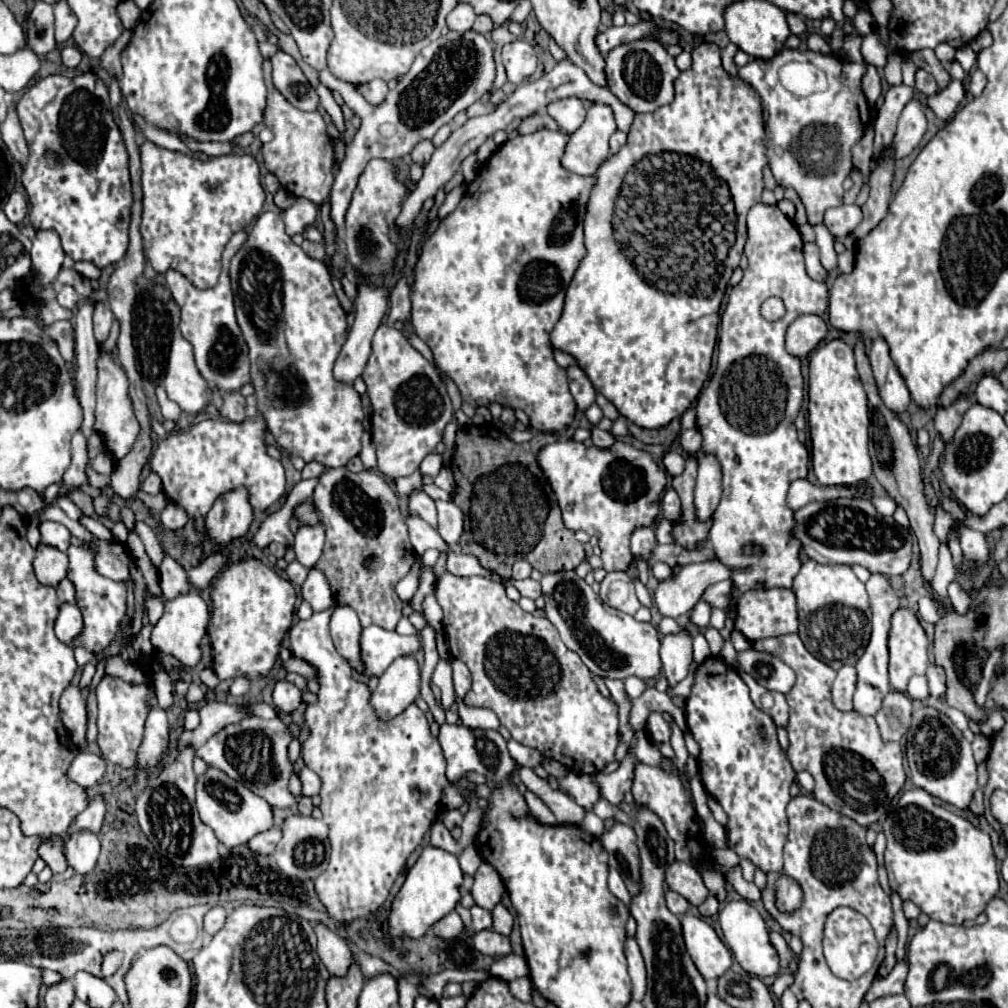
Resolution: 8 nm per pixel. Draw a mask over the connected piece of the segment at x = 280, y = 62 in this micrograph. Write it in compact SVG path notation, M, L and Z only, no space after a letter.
M277 51L271 57L271 63L273 83L283 93L283 97L301 111L315 111L319 107L319 97L315 89L309 85L303 71L299 69L297 61L291 55Z

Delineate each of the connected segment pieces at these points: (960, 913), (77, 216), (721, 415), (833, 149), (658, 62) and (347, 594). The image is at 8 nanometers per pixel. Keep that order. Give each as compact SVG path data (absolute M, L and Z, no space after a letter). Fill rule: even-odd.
M923 789L905 791L897 807L885 819L883 833L887 837L885 869L889 875L891 889L897 891L901 899L913 901L931 919L949 925L961 925L965 919L975 919L979 913L983 913L987 903L997 895L999 873L997 873L997 859L989 835L977 829L967 819L943 807L937 807L927 791Z
M83 73L73 79L47 75L23 93L17 101L17 113L29 145L29 159L23 165L21 183L29 197L29 221L33 229L55 229L61 237L65 253L73 261L89 261L99 269L121 261L129 243L129 157L119 127L111 115L109 91L105 83L93 73Z
M759 203L759 205L755 205L755 207L749 211L749 217L747 217L747 243L745 243L745 255L747 255L747 259L749 259L749 265L747 265L747 269L745 269L745 275L743 275L741 283L735 285L735 287L731 289L731 293L729 293L727 307L725 307L725 311L723 311L723 315L721 315L721 331L719 331L719 345L717 345L719 355L717 355L715 375L711 377L711 381L707 383L707 387L701 391L701 395L699 395L699 399L697 399L697 405L695 405L695 411L697 411L697 429L699 429L699 433L703 435L703 453L715 453L717 459L719 459L719 463L721 463L721 467L723 467L723 497L721 497L721 503L719 503L717 511L713 513L713 527L711 527L711 531L709 531L709 541L711 541L711 545L713 545L713 549L715 549L715 557L717 557L723 565L735 569L735 577L731 577L731 579L733 579L733 583L739 587L741 593L747 591L747 589L791 587L791 585L793 585L793 579L795 579L795 573L797 573L799 567L801 567L801 561L799 561L801 543L799 543L799 539L793 535L793 529L795 529L795 511L787 505L787 491L789 491L791 481L801 479L801 477L807 477L809 453L807 453L805 445L799 443L799 439L797 439L797 429L795 429L795 423L793 423L795 417L797 417L797 413L799 413L799 409L801 409L801 403L803 403L803 377L801 377L799 359L793 357L793 355L789 355L789 353L785 351L785 331L787 331L787 327L789 327L797 317L801 317L801 315L823 315L823 313L827 311L827 305L829 305L829 301L827 301L827 297L829 297L827 285L813 281L813 279L807 277L807 273L805 273L805 263L803 263L801 247L803 247L803 241L801 241L801 235L799 235L799 231L797 231L795 223L793 223L789 217L785 217L775 205L763 205L763 203ZM769 297L781 297L783 303L785 303L785 309L787 309L787 313L785 313L779 321L773 321L773 323L767 321L767 319L763 319L761 313L759 313L761 303L763 303L765 299L769 299ZM747 545L757 545L757 547L761 547L763 557L743 557L743 549L745 549ZM739 565L747 565L749 569L743 573L743 569L739 569Z
M783 47L771 59L751 59L745 67L739 67L739 77L753 85L763 101L767 155L775 181L783 189L793 189L799 195L809 225L823 223L825 209L843 203L843 181L853 169L851 149L863 137L871 119L869 103L861 91L865 69L867 63L855 63L849 57L841 59L789 47ZM787 61L815 63L827 73L827 87L811 93L809 97L797 97L789 93L777 79L777 69Z
M639 39L631 43L617 45L605 57L607 63L607 81L609 91L629 105L635 113L651 113L659 105L671 103L673 83L679 77L679 69L675 67L675 59L667 53L667 49L653 39Z
M337 467L327 469L327 473L319 477L313 501L327 529L325 549L321 559L315 563L315 569L323 571L323 575L327 577L335 603L351 605L357 611L363 627L379 625L383 629L393 631L397 621L401 619L403 609L403 601L397 597L395 585L409 573L415 559L415 549L411 549L407 537L407 525L403 525L403 517L399 517L399 509L395 509L395 505L399 503L397 493L375 471L365 469L361 473L351 473L347 467Z

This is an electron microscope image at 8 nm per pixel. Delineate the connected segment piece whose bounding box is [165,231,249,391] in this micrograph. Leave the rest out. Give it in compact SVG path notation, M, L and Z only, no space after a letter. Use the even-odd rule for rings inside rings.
M239 231L231 237L223 251L223 271L219 277L219 283L213 289L195 289L181 273L177 271L167 271L167 289L171 291L175 303L181 309L181 325L183 327L183 337L193 345L195 351L195 361L197 369L201 375L215 387L223 391L239 391L241 385L249 383L249 361L247 361L247 345L243 341L243 335L239 333L239 325L235 321L235 307L233 307L233 291L229 283L229 261L231 257L243 247L247 241L247 233Z

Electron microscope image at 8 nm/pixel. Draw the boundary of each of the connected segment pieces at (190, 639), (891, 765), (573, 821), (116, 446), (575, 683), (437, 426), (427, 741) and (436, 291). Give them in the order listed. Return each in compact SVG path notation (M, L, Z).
M197 591L177 595L175 599L167 601L163 617L153 627L151 643L153 643L153 647L157 651L165 651L165 653L177 657L183 665L193 667L201 659L199 643L201 643L201 639L203 639L203 635L207 631L207 623L209 623L209 607L207 607L207 601Z
M797 633L759 639L753 643L757 651L771 653L785 661L795 673L797 681L785 695L791 717L787 725L791 747L787 749L793 769L809 771L815 779L813 795L827 807L855 819L863 827L877 823L885 807L899 793L905 783L903 751L897 741L883 741L875 717L857 711L839 711L831 701L831 683L835 671L815 659Z
M519 767L519 777L527 785L529 791L539 795L545 805L553 811L555 819L559 825L581 825L585 817L585 809L575 803L575 799L559 789L551 789L549 783L541 777L535 775L533 769L529 767Z
M99 351L97 357L97 407L95 407L95 425L93 429L103 435L103 443L107 451L113 453L113 457L119 461L123 459L129 449L133 447L137 435L139 435L139 423L133 413L133 405L129 399L129 379L125 375L125 369L113 359L113 353Z
M443 573L435 585L435 597L443 609L443 631L447 635L451 657L461 659L473 675L473 687L463 699L465 705L495 711L501 725L511 731L515 741L537 749L547 759L563 763L573 773L599 773L615 759L615 747L619 741L617 703L599 693L591 679L591 671L577 653L565 647L549 619L525 613L519 603L505 595L503 583L483 577Z
M385 323L379 325L373 337L373 353L369 357L367 369L363 373L363 381L367 383L367 395L373 405L371 415L371 435L373 443L377 447L377 469L391 479L411 475L419 469L421 461L435 449L437 443L441 443L445 425L453 419L453 407L451 399L447 395L447 387L437 373L437 369L417 351L409 345L407 337L393 327L387 327Z
M331 609L313 613L313 617L307 621L293 623L289 629L289 643L291 653L315 669L315 679L319 683L317 701L309 703L303 711L309 737L301 745L301 757L305 765L321 777L319 807L323 821L329 825L329 841L333 851L327 871L315 879L315 893L331 919L349 925L355 919L375 913L385 903L393 881L405 867L407 857L435 823L441 809L441 793L449 781L445 777L445 757L441 745L429 733L425 713L413 703L389 721L379 719L369 703L369 687L353 679L351 665L337 653L329 635L329 619Z
M541 129L531 135L519 135L515 139L505 141L493 153L493 157L481 165L475 181L467 185L467 191L465 191L463 199L459 201L457 209L453 213L449 213L445 219L441 219L439 227L423 243L421 255L415 265L415 281L411 285L411 295L409 295L413 331L417 337L421 337L429 345L429 349L433 353L433 365L441 371L441 375L451 379L457 385L463 403L469 403L473 409L477 409L481 405L489 407L491 403L499 403L501 407L507 407L507 409L523 409L531 419L531 427L541 433L563 433L569 427L569 423L573 421L575 411L577 411L575 401L567 387L567 375L563 373L563 367L559 367L553 359L553 347L551 347L549 335L561 317L567 285L571 283L571 277L573 277L575 269L579 267L579 261L585 255L583 209L585 209L591 185L595 185L595 177L579 177L575 173L567 173L559 165L559 157L563 157L565 143L567 143L567 135L563 131L549 131L549 129Z

